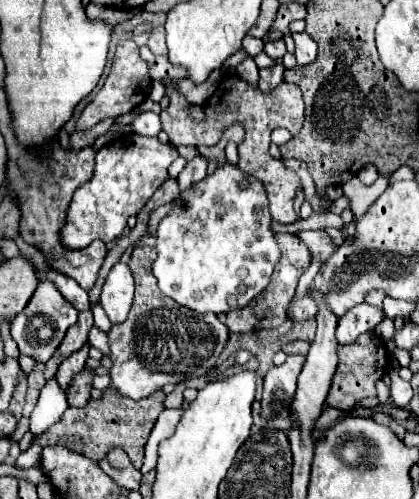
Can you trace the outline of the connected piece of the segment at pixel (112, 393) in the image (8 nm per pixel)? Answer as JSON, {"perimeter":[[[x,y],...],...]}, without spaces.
{"perimeter":[[[110,386],[102,392],[100,400],[90,398],[84,408],[68,408],[64,416],[44,436],[34,440],[34,444],[64,446],[96,462],[102,460],[108,454],[108,450],[120,448],[128,454],[134,468],[140,469],[144,460],[144,446],[150,436],[150,430],[158,414],[164,410],[164,398],[166,398],[164,390],[158,390],[152,396],[136,402],[132,398],[122,396],[114,386]]]}

